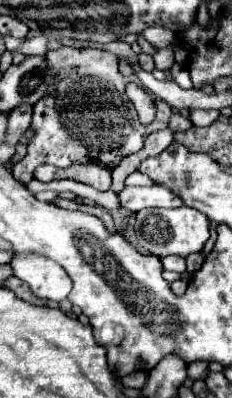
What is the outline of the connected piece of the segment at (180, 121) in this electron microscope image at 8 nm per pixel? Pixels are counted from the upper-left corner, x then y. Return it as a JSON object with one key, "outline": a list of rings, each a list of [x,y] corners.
{"outline":[[[175,112],[173,116],[171,116],[171,120],[169,120],[169,128],[173,130],[173,132],[179,132],[179,130],[187,130],[187,128],[191,128],[193,124],[191,124],[191,120],[189,118],[185,118],[185,116],[181,116],[179,112]]]}

